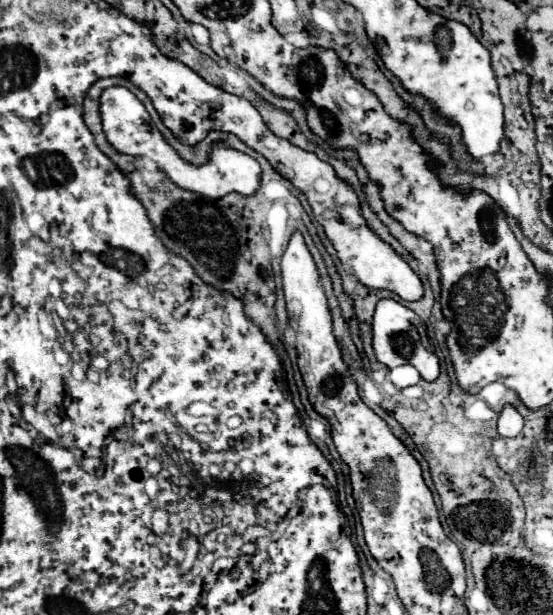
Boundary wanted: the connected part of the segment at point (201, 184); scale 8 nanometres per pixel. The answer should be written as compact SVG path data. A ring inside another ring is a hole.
M108 87L104 91L104 95L100 97L100 103L102 103L100 111L102 111L104 131L106 131L106 137L112 137L112 145L120 153L142 155L142 157L154 159L158 163L158 167L162 171L166 171L168 177L178 187L184 187L188 191L194 191L194 193L210 197L210 199L220 199L226 193L232 193L232 191L238 191L242 195L254 195L256 193L256 189L260 185L262 167L254 157L232 149L224 141L214 141L208 163L192 165L192 163L184 161L176 153L176 149L162 137L162 133L156 129L154 121L150 119L146 107L142 105L142 101L132 91L128 91L126 87Z

